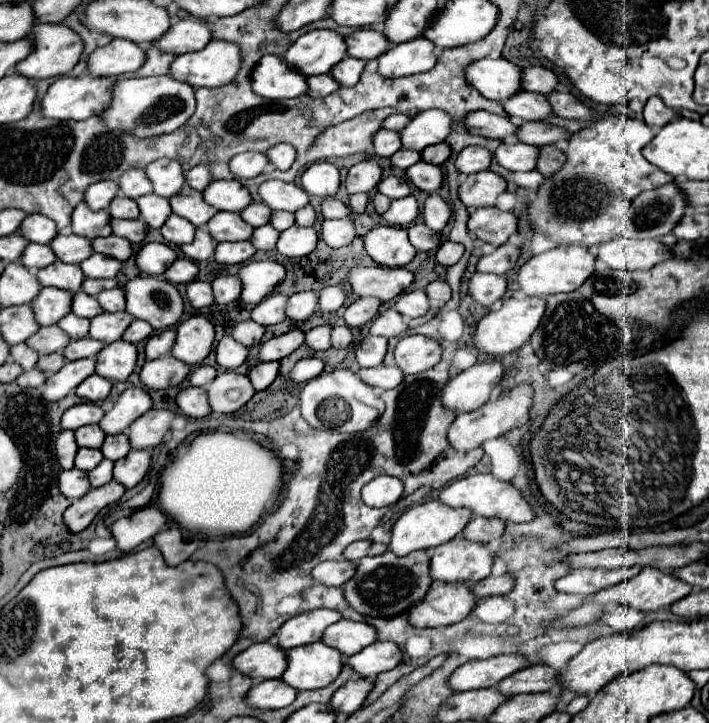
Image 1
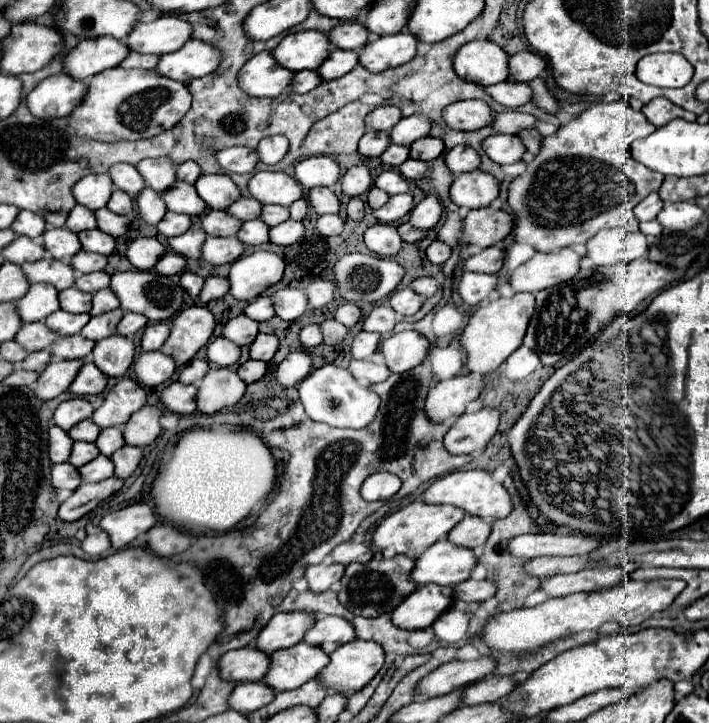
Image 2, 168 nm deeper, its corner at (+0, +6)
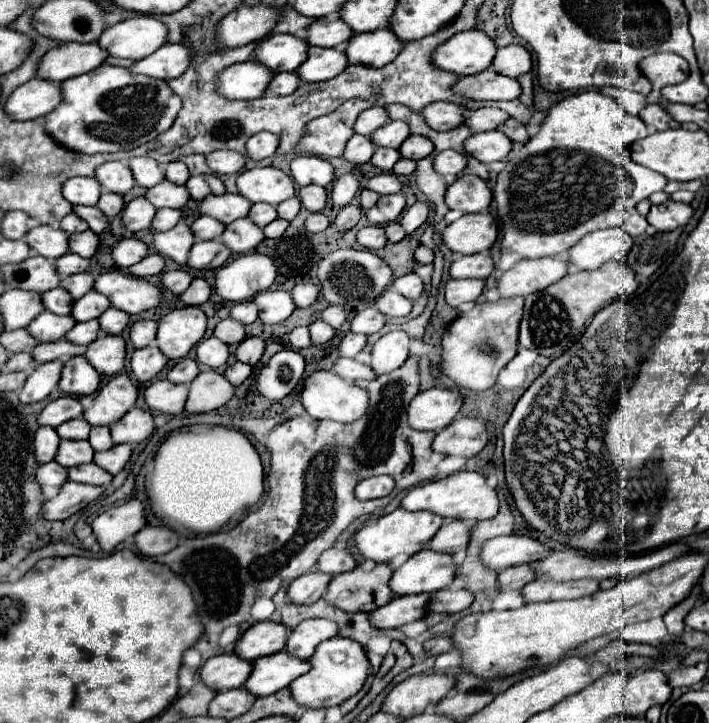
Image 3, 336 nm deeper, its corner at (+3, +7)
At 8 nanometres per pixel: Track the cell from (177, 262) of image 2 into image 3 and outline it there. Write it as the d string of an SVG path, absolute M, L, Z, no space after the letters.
M148 254L144 260L140 260L138 264L132 264L128 268L128 274L136 276L136 278L146 278L146 276L156 276L164 270L164 258L160 258L158 254Z

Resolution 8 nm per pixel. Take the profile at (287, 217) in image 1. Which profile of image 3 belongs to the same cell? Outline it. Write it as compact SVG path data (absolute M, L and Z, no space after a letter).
M252 204L250 212L248 212L248 218L254 222L254 220L272 220L276 218L276 206L272 204Z

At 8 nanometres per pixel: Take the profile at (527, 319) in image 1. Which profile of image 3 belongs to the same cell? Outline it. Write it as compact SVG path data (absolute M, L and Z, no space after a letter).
M508 298L476 304L472 310L460 314L442 336L440 372L448 376L456 386L466 390L484 392L492 388L500 370L516 356L522 306L524 298Z

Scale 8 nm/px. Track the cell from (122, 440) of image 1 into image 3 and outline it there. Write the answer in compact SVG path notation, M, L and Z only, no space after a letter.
M108 426L92 428L90 430L90 436L88 436L88 442L92 444L94 450L106 450L106 448L112 448L114 446L114 442L110 438L110 428Z

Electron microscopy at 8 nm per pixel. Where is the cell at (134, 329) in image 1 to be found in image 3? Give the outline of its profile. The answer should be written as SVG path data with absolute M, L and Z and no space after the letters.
M108 308L108 310L98 318L98 322L100 322L100 330L102 330L104 334L120 334L120 332L128 326L130 316L128 316L126 312L118 310L118 308Z

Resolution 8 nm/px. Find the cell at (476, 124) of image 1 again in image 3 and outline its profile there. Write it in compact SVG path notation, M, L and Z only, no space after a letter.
M432 102L422 110L422 118L432 130L452 130L462 124L466 108L452 102Z

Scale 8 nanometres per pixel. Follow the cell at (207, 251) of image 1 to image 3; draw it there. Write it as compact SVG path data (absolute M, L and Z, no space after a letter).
M182 220L172 230L154 234L154 248L156 248L156 252L160 256L172 258L180 266L186 264L192 244L194 244L192 230Z

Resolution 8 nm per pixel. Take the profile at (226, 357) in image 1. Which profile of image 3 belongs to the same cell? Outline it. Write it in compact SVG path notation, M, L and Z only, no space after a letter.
M212 336L208 340L202 340L196 346L196 354L198 354L200 364L204 364L208 368L220 368L228 360L228 346Z

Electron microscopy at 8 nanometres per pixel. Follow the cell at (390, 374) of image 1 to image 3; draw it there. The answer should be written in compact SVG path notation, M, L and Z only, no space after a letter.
M338 358L332 370L338 376L342 376L344 380L350 380L350 382L354 382L354 380L374 380L376 378L376 374L372 372L370 366L360 364L354 358Z

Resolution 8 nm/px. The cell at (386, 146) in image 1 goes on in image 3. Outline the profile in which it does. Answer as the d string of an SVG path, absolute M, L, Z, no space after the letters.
M354 134L348 144L346 144L346 150L344 150L344 158L352 164L366 164L372 154L374 154L376 146L370 142L368 136L360 136L360 134Z

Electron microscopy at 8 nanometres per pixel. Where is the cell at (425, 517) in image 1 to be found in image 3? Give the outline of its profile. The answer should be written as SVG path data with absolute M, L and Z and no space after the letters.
M396 508L386 516L370 520L354 536L356 548L362 554L361 561L364 561L362 570L372 570L376 564L386 564L393 574L406 560L428 546L442 524L444 520L440 520L440 516L432 516L432 512L408 512L404 508Z

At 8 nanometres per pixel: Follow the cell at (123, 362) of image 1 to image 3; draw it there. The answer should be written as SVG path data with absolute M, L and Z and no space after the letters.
M100 334L100 338L96 338L92 344L88 344L86 358L96 368L98 374L114 376L124 368L126 342L122 336Z

